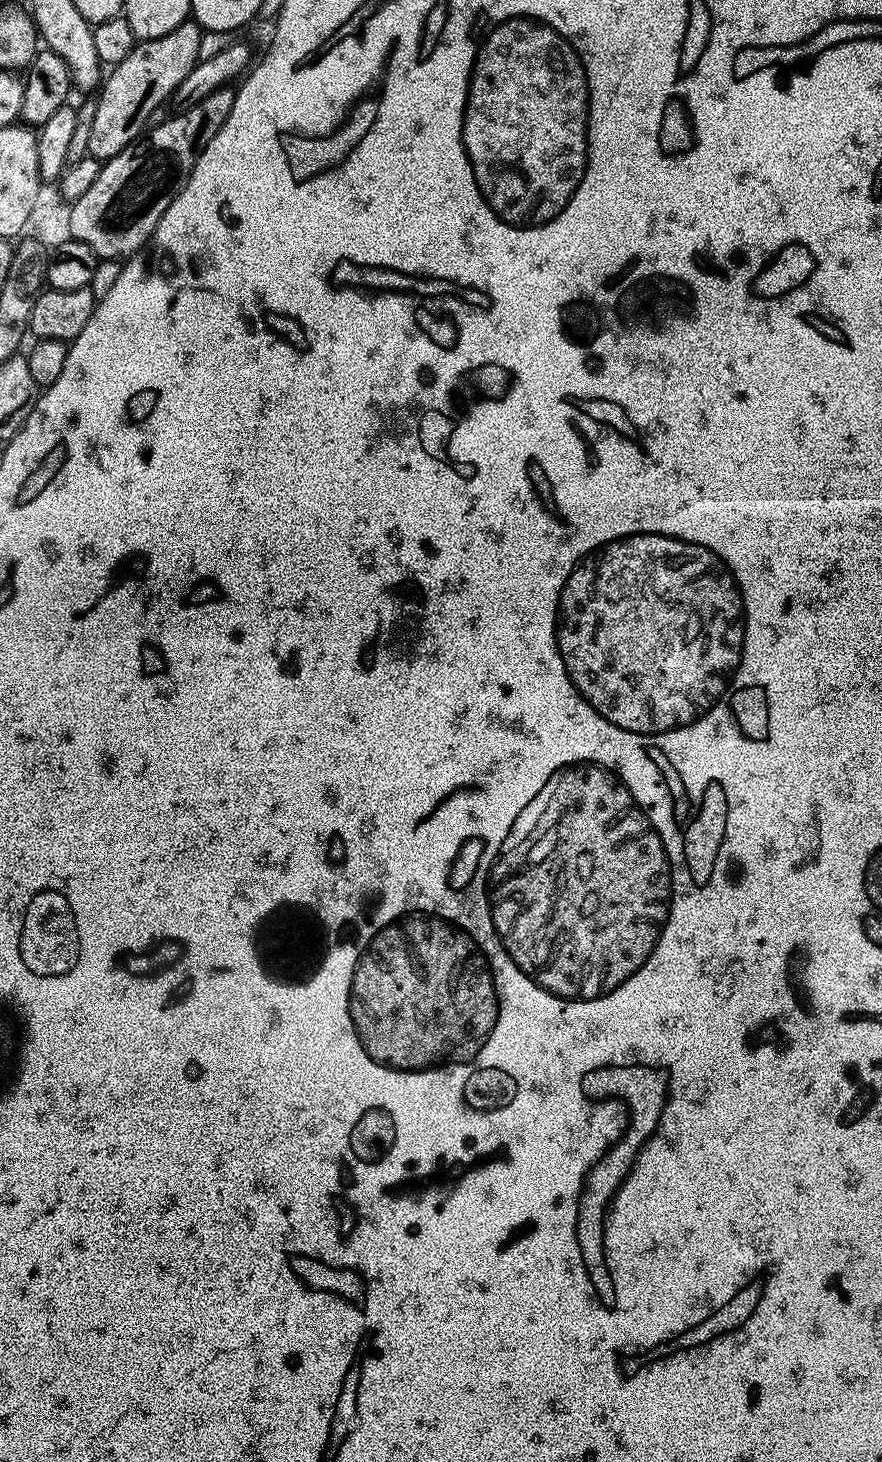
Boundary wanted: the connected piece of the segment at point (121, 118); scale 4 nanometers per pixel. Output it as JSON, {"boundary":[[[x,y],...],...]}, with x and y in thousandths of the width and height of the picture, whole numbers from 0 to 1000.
{"boundary":[[[205,15],[198,22],[190,22],[187,25],[173,24],[172,27],[160,27],[145,39],[129,44],[108,66],[110,75],[102,91],[101,107],[117,111],[129,108],[129,105],[143,103],[145,98],[153,97],[173,81],[171,79],[176,78],[177,73],[194,66],[195,62],[227,40],[224,31],[228,24],[226,16]]]}

